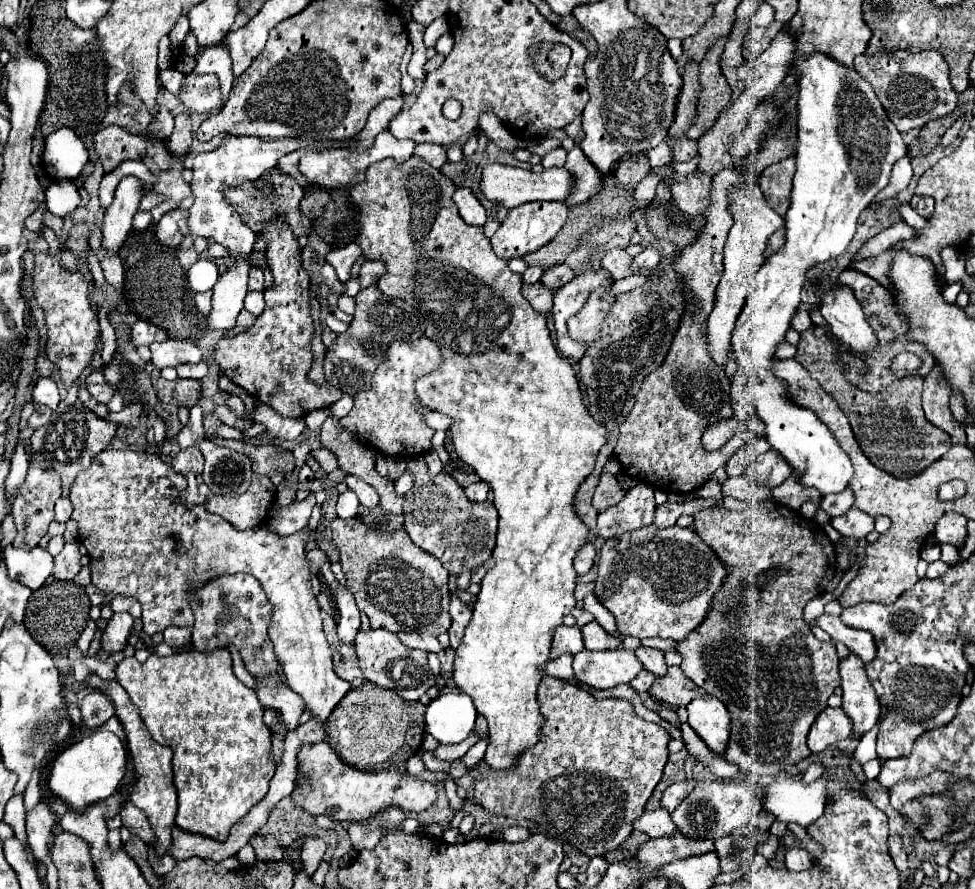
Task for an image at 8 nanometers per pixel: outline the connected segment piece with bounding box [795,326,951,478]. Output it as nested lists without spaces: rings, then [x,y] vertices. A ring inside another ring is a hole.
[[[811,326],[809,330],[801,332],[795,360],[821,384],[821,388],[837,402],[841,412],[849,418],[859,448],[869,458],[869,462],[873,462],[877,468],[897,478],[909,478],[921,474],[949,450],[951,446],[949,434],[935,428],[923,414],[921,376],[905,376],[893,380],[889,384],[889,390],[883,390],[879,394],[861,392],[859,388],[847,382],[845,374],[841,372],[841,364],[837,364],[833,348],[837,348],[837,344],[833,344],[825,336],[823,328]]]

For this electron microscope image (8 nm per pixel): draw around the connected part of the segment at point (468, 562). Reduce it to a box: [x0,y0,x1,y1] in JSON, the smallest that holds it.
[403,456,497,576]

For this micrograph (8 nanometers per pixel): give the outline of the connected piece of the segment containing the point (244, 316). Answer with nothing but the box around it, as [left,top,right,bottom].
[224,309,256,337]

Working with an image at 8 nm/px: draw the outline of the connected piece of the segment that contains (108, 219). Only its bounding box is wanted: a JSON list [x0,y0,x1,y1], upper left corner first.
[103,176,143,252]

